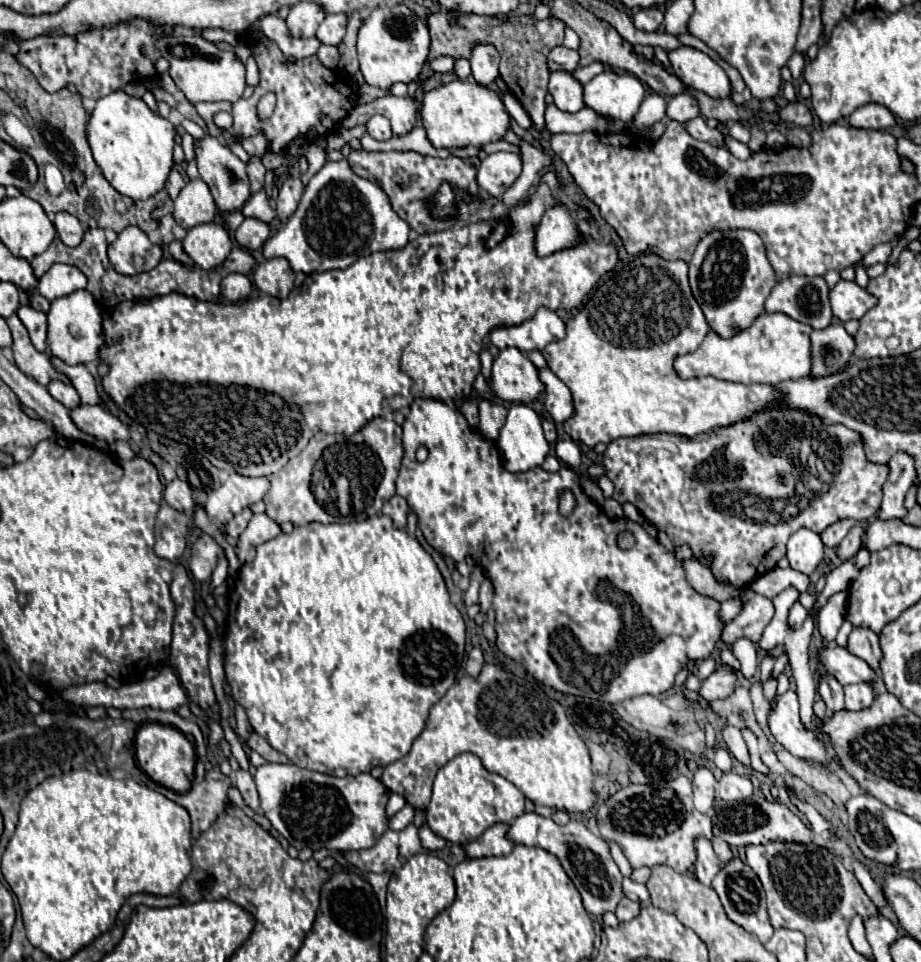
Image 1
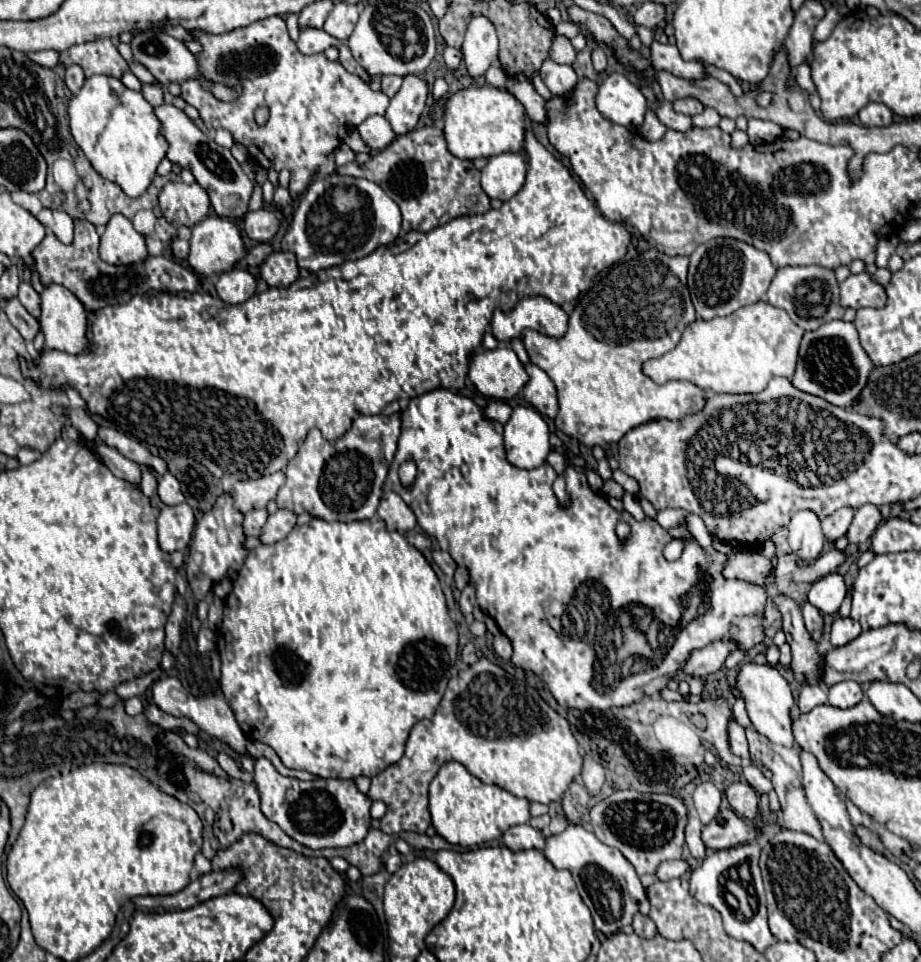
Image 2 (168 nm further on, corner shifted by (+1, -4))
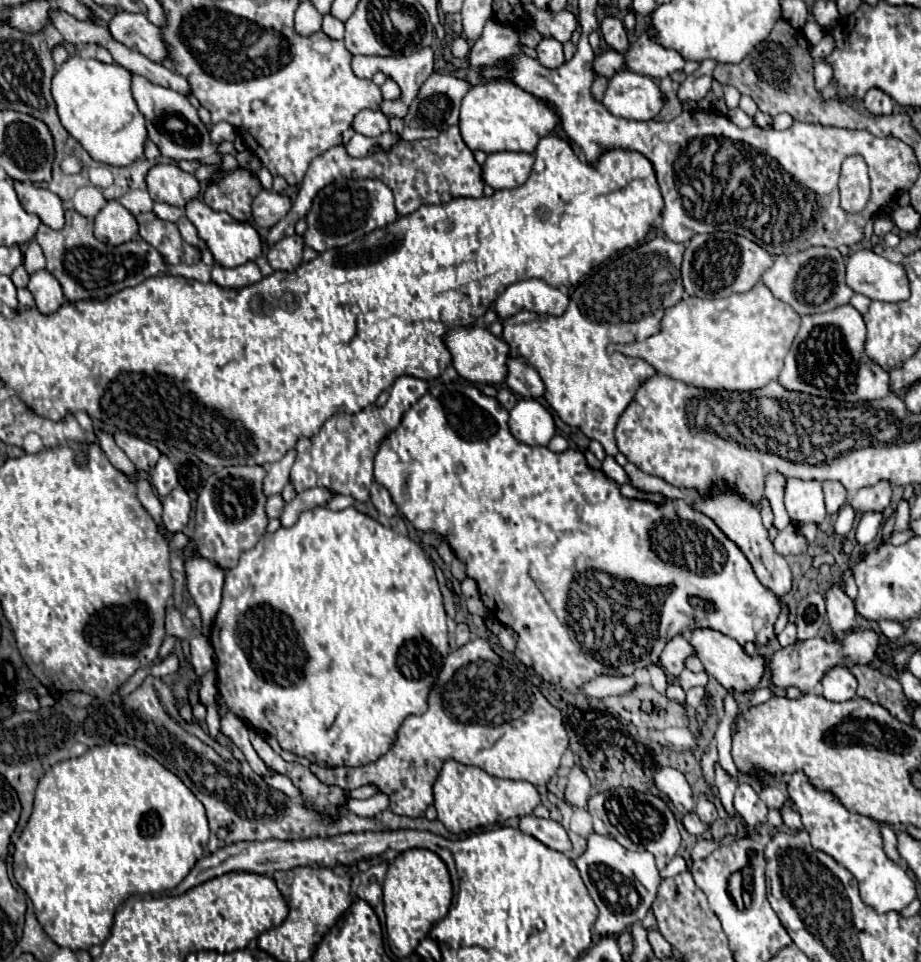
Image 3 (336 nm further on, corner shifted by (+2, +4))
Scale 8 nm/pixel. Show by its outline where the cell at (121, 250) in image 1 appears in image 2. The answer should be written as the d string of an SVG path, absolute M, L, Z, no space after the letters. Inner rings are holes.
M115 214L105 226L105 234L101 236L101 258L113 266L131 266L145 262L149 252L145 246L145 236L139 234L131 220Z

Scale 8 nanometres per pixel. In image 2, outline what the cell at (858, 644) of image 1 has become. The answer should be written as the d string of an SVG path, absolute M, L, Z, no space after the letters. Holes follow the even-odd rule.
M835 618L835 622L833 622L833 628L831 628L831 636L829 636L829 640L831 640L831 644L835 646L835 648L839 648L839 646L843 646L843 644L849 644L851 640L855 640L855 636L859 636L863 630L861 630L861 624L859 622L855 622L855 620L851 620L851 618Z

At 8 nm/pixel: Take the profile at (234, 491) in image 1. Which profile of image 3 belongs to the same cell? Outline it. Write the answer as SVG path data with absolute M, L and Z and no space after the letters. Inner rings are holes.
M290 450L282 460L268 466L268 474L264 480L264 494L266 496L280 494L284 490L284 486L290 482L290 470L292 470L294 460L296 460L296 450Z

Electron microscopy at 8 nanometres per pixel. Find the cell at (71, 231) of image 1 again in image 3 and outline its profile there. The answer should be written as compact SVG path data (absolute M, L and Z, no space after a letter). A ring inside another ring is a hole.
M14 182L14 190L22 208L30 214L36 214L46 226L52 230L60 230L64 224L64 202L50 192L48 188L40 188L26 182Z

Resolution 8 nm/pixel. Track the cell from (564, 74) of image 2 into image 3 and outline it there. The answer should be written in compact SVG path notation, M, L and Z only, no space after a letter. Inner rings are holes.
M542 38L540 44L536 46L536 54L538 54L540 64L546 68L558 68L564 64L562 44L554 38Z

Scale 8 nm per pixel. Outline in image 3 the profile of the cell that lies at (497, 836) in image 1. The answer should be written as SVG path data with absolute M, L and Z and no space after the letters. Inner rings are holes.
M524 816L524 818L520 818L518 828L522 832L538 838L542 844L546 844L552 850L558 850L558 852L570 852L572 850L572 842L568 838L568 832L564 830L564 826L560 822L542 820L536 816Z

